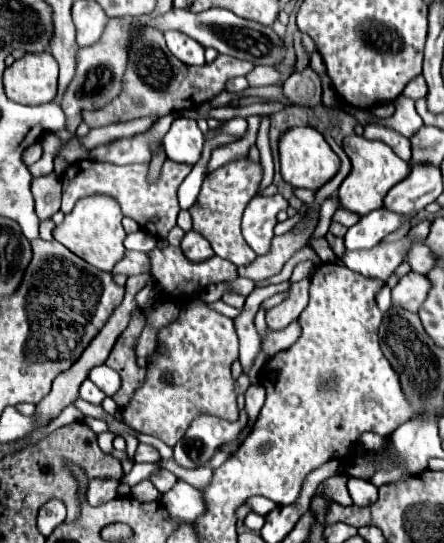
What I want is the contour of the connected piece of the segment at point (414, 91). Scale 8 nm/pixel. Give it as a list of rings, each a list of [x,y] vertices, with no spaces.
[[[419,75],[417,79],[413,79],[407,87],[405,87],[405,91],[403,91],[403,97],[409,97],[409,99],[413,99],[413,101],[417,101],[417,99],[421,99],[421,97],[425,97],[427,95],[427,85],[425,85],[425,81],[423,81],[423,77]]]

